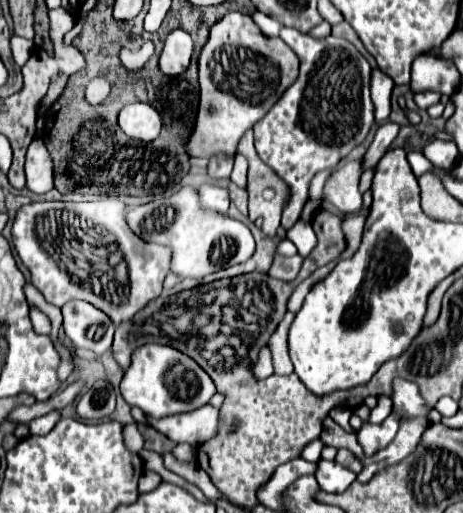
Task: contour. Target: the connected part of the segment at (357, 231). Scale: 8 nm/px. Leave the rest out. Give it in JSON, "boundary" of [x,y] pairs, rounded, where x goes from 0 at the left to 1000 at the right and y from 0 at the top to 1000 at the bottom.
{"boundary":[[[771,415],[771,419],[754,419],[741,427],[737,435],[737,446],[741,446],[741,458],[745,458],[745,489],[737,493],[737,505],[754,505],[767,485],[775,481],[775,470],[780,470],[780,458],[784,458],[784,439],[788,439],[788,419],[784,415]]]}

